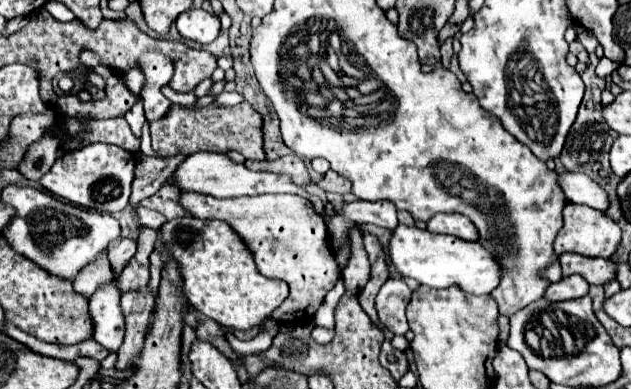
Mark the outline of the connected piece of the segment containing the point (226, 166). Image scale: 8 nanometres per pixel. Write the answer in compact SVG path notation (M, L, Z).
M195 153L189 155L173 173L175 177L175 185L183 191L197 191L197 193L205 193L211 197L243 197L243 195L261 195L261 193L293 193L299 195L303 199L311 199L311 203L317 201L317 197L309 195L303 187L295 185L291 181L289 175L275 175L269 171L251 171L247 169L243 163L235 163L231 161L227 155L223 153Z

